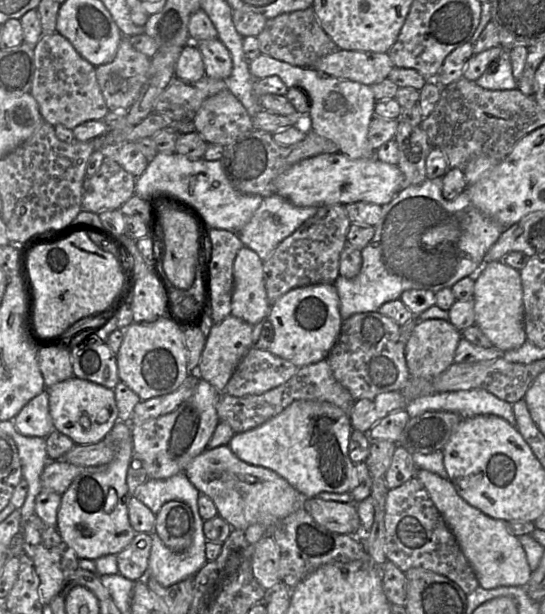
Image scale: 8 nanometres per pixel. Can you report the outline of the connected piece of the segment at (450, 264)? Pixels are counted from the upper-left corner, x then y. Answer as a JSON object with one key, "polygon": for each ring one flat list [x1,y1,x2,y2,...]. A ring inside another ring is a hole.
{"polygon":[[443,177,425,179,420,185,409,185,386,205,382,206,381,219,375,234,362,249,362,266,354,278,339,275,334,286,340,301,340,316,345,320,357,313,377,312,386,302,399,300,406,290,425,290,433,294,450,289,459,280,475,276,484,265,484,258,504,231,504,227,481,213,464,190,453,200,442,196]]}

